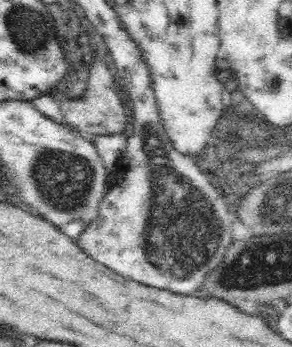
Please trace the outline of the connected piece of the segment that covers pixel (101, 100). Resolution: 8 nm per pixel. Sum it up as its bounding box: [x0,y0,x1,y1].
[61,61,129,137]

